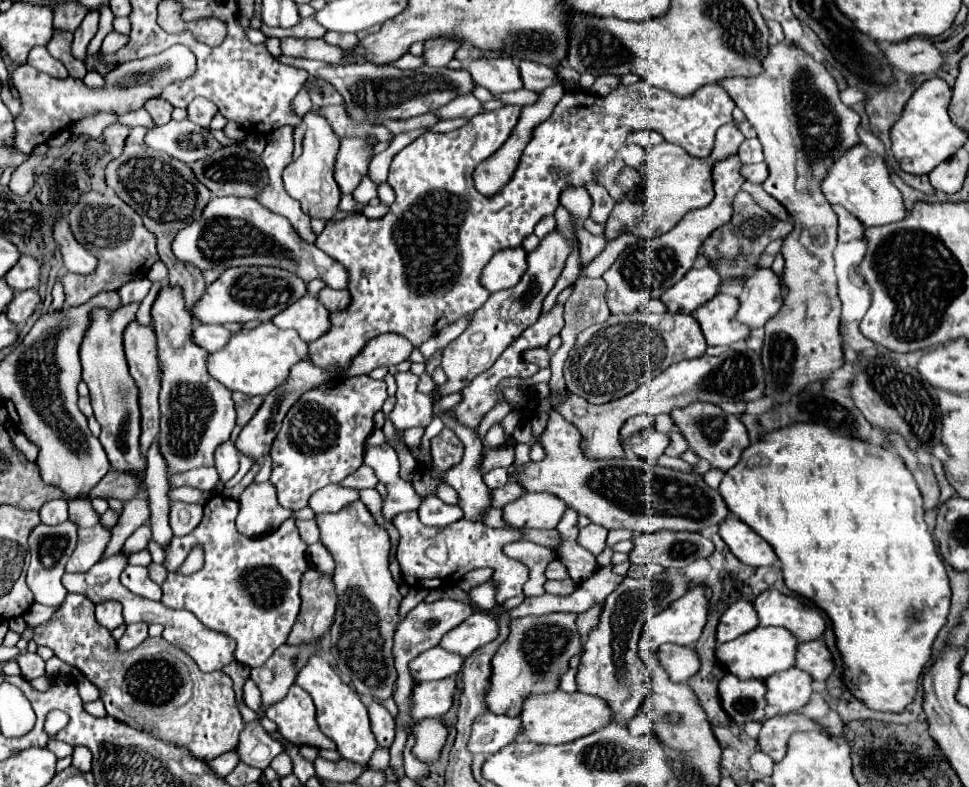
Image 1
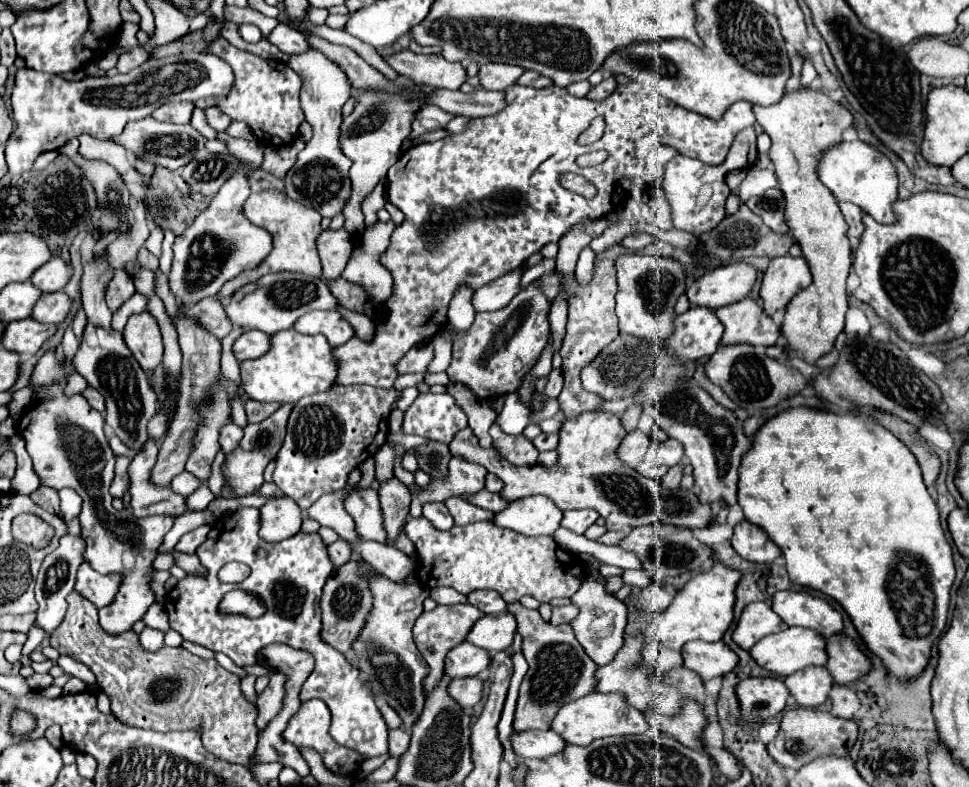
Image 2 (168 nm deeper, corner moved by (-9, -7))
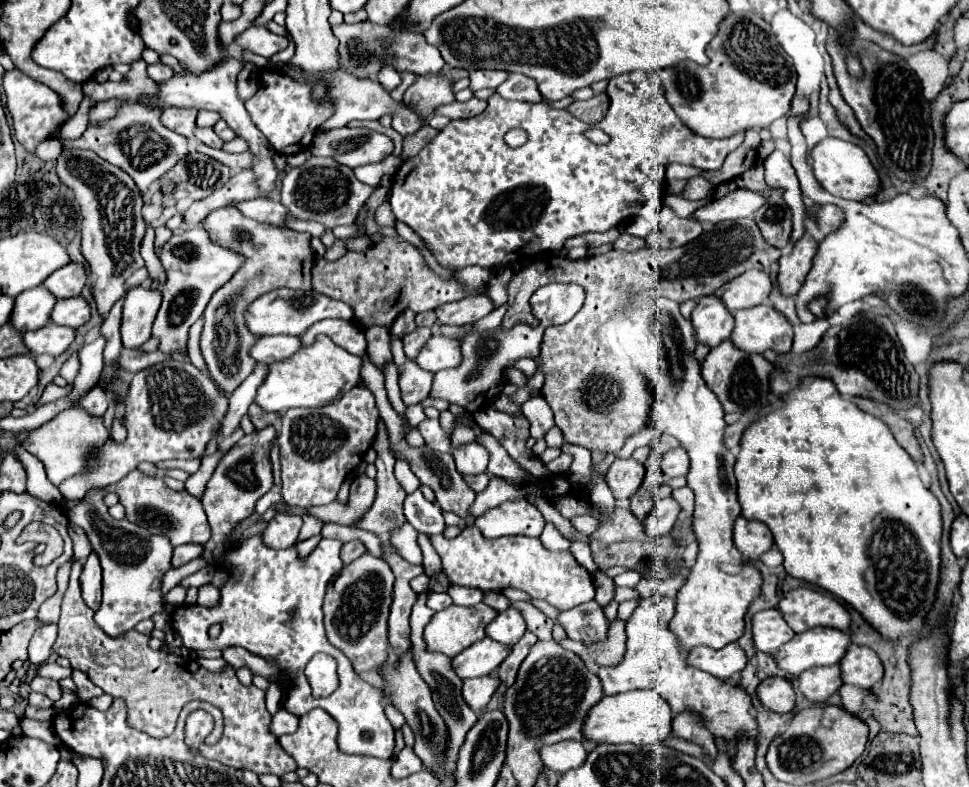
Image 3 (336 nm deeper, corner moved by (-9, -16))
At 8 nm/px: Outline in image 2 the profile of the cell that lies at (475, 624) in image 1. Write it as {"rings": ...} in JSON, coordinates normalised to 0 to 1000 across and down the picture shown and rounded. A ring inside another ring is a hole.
{"rings":[[[528,779],[499,781],[485,799],[481,814],[510,832],[512,827],[520,827],[528,820],[530,804],[533,804],[533,787]]]}

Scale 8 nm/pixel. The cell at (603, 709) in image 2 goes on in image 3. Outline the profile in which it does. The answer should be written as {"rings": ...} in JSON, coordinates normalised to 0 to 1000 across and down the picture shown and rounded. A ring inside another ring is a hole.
{"rings":[[[652,877],[644,882],[623,884],[603,917],[603,935],[613,945],[677,945],[693,930],[693,902],[689,892],[675,877]]]}

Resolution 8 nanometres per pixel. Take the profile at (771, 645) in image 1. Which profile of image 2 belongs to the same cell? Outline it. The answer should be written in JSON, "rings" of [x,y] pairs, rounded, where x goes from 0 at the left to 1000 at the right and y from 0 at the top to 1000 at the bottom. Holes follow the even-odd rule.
{"rings":[[[813,797],[813,799],[805,802],[805,804],[791,807],[788,812],[784,812],[774,825],[774,832],[793,855],[797,855],[801,860],[813,860],[813,858],[817,858],[817,855],[821,855],[821,853],[826,853],[830,848],[850,845],[852,842],[852,825],[850,822],[852,822],[852,814],[842,802],[830,799],[830,797]]]}

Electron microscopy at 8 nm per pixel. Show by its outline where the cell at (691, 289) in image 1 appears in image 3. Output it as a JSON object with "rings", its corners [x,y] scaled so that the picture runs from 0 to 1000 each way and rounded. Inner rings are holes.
{"rings":[[[768,346],[760,351],[755,358],[749,358],[745,366],[737,371],[737,376],[743,376],[753,396],[764,391],[776,391],[782,386],[788,386],[793,374],[797,368],[797,356],[793,346]]]}

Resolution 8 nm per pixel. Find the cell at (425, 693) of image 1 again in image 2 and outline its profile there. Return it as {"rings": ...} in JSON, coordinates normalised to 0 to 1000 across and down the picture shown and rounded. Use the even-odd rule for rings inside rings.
{"rings":[[[481,860],[481,863],[466,863],[462,870],[462,883],[475,893],[475,898],[485,901],[495,891],[497,883],[497,863]]]}

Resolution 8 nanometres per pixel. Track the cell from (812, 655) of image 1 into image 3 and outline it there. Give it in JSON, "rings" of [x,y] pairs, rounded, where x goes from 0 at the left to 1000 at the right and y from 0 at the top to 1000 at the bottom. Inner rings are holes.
{"rings":[[[877,818],[873,826],[873,834],[867,839],[869,849],[869,864],[871,869],[879,869],[892,877],[902,874],[912,859],[912,849],[904,828],[896,821]]]}

